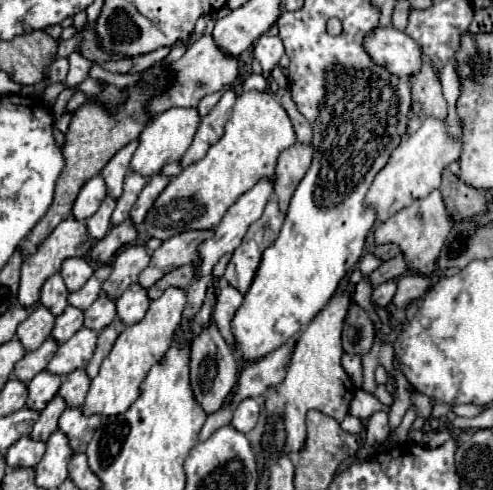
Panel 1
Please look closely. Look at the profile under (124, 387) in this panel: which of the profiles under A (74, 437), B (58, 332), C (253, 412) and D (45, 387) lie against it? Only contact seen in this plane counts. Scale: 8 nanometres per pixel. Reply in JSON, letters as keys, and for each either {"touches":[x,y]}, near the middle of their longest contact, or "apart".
{"A":{"touches":[89,415]},"B":"apart","C":"apart","D":"apart"}

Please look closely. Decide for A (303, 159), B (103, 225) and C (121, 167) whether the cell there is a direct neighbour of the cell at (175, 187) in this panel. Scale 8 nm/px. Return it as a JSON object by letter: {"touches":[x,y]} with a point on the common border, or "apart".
{"A":{"touches":[278,157]},"B":"apart","C":"apart"}

